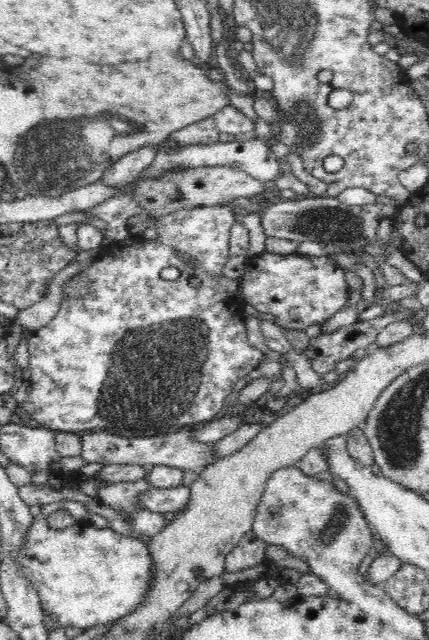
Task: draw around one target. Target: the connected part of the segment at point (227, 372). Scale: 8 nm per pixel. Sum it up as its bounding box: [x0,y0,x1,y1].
[23,204,263,437]

